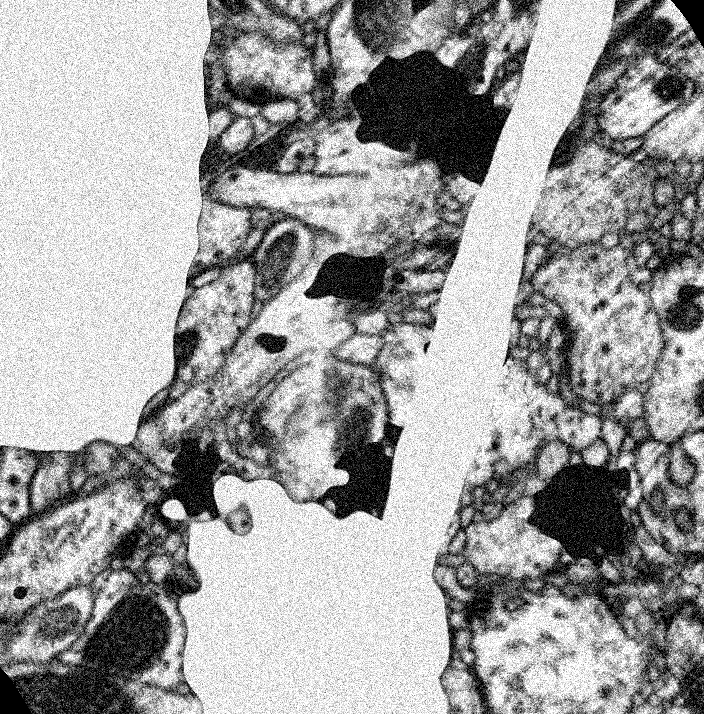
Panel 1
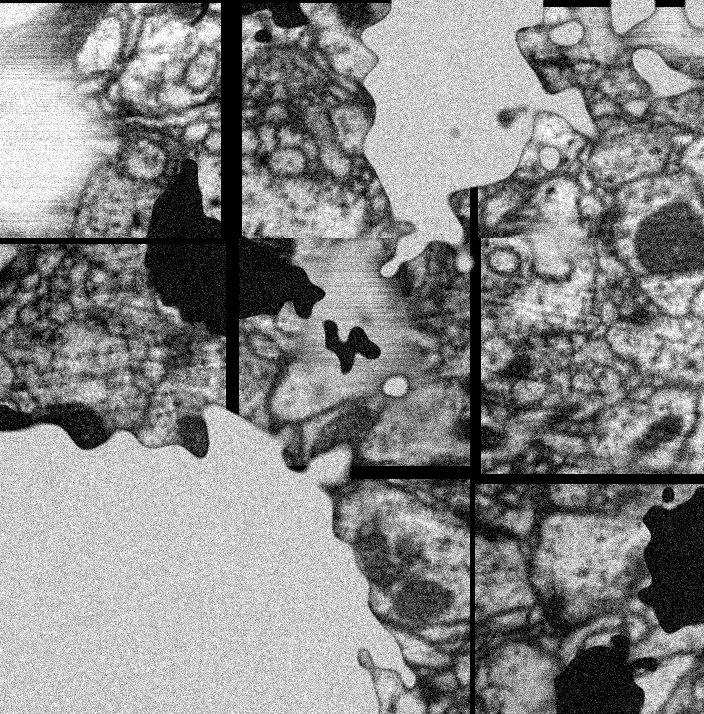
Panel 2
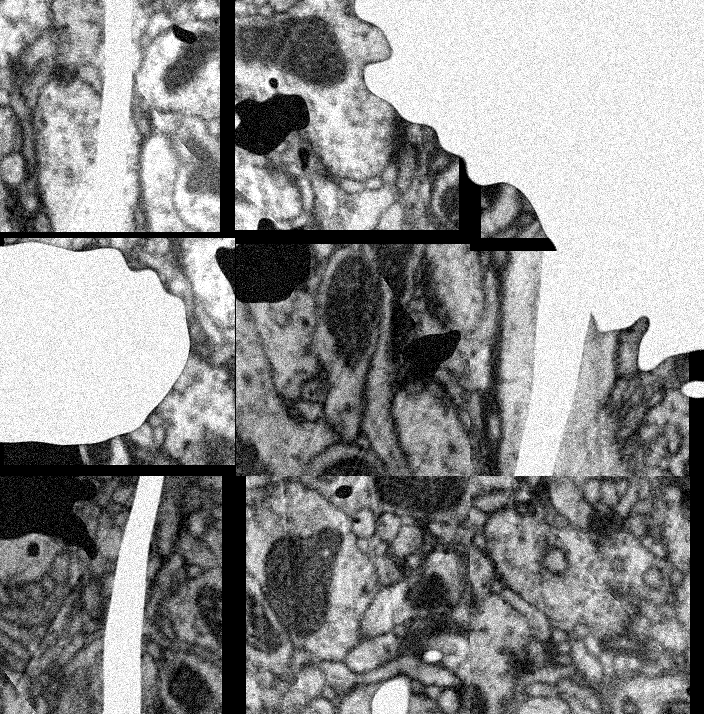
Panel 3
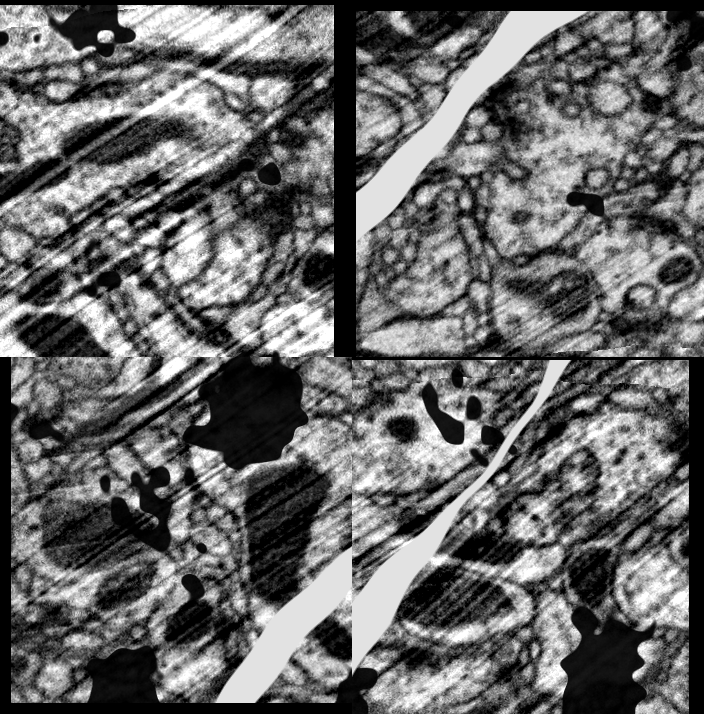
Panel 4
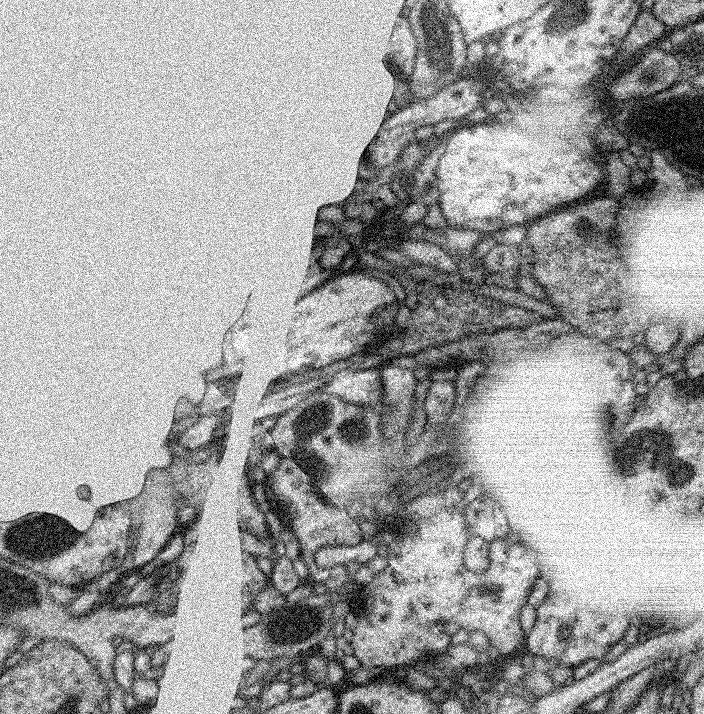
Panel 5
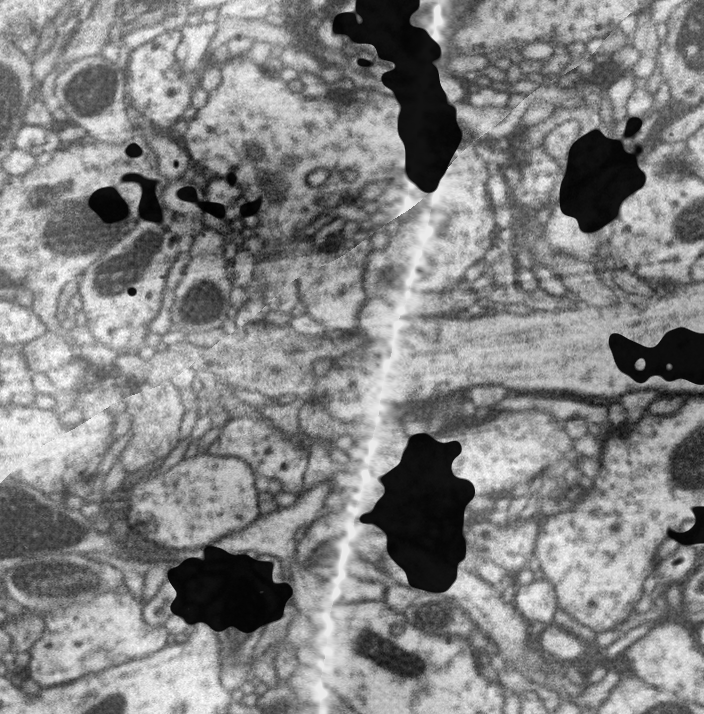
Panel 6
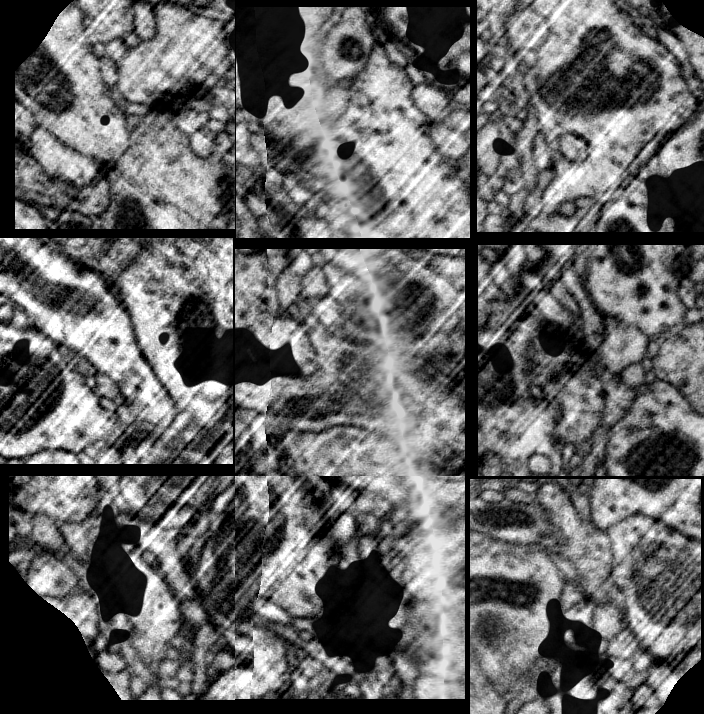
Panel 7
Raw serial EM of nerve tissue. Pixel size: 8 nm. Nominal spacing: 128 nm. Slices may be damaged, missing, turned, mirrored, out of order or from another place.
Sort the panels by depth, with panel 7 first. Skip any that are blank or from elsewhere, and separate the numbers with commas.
7, 2, 1, 5, 6, 3, 4

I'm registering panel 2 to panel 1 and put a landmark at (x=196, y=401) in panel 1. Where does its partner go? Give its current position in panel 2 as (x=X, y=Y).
(x=485, y=386)

